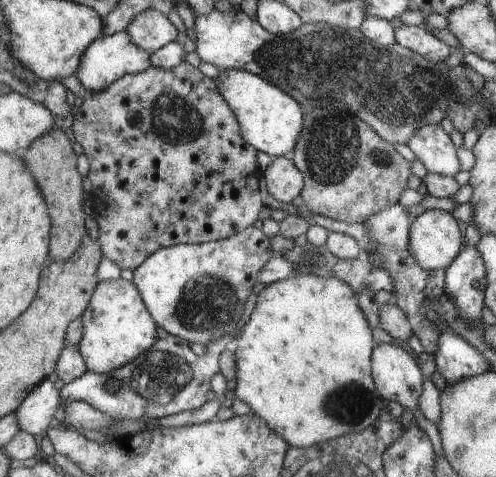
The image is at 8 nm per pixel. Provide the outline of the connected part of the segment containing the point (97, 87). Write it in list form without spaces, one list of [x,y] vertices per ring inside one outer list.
[[[123,30],[106,37],[93,39],[87,50],[80,56],[80,64],[74,75],[79,79],[87,94],[98,93],[115,83],[123,75],[144,71],[151,64],[150,53],[137,48]]]

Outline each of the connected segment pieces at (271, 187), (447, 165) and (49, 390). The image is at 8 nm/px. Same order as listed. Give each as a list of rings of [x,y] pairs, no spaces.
[[[288,155],[276,157],[263,170],[262,175],[267,192],[279,202],[290,202],[304,187],[300,169],[292,163]]]
[[[428,124],[417,128],[408,138],[406,145],[415,158],[423,164],[427,173],[440,175],[453,174],[459,170],[459,162],[455,156],[455,146],[441,126]]]
[[[41,380],[14,411],[18,430],[25,431],[31,436],[43,434],[55,423],[53,414],[60,403],[60,392],[53,386],[53,382]]]

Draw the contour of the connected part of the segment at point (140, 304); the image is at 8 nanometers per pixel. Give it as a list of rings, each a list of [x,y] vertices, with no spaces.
[[[119,277],[98,282],[86,310],[79,318],[82,322],[82,335],[78,351],[87,371],[112,371],[156,342],[156,323],[132,280],[126,281]]]

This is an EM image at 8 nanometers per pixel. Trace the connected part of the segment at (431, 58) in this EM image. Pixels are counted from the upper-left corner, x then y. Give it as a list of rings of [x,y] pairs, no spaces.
[[[402,25],[394,30],[395,42],[403,48],[409,49],[425,60],[434,63],[444,62],[453,52],[453,48],[446,45],[431,32],[425,30],[421,25]]]

